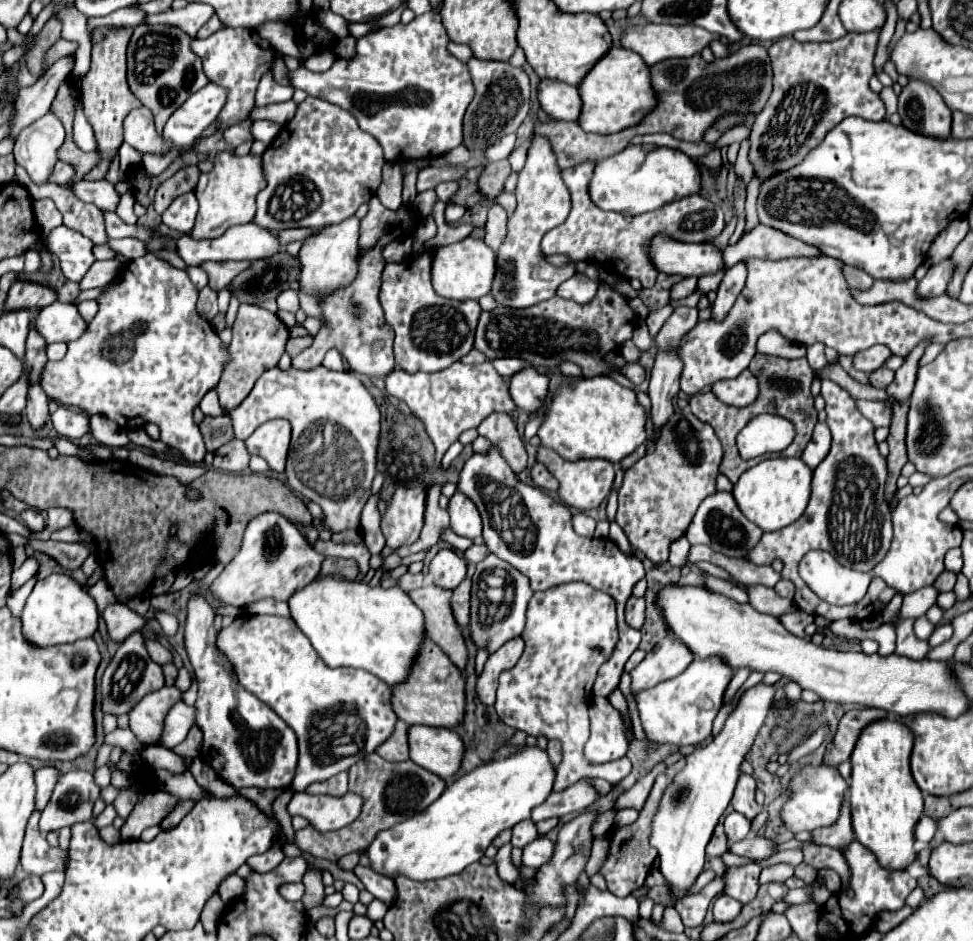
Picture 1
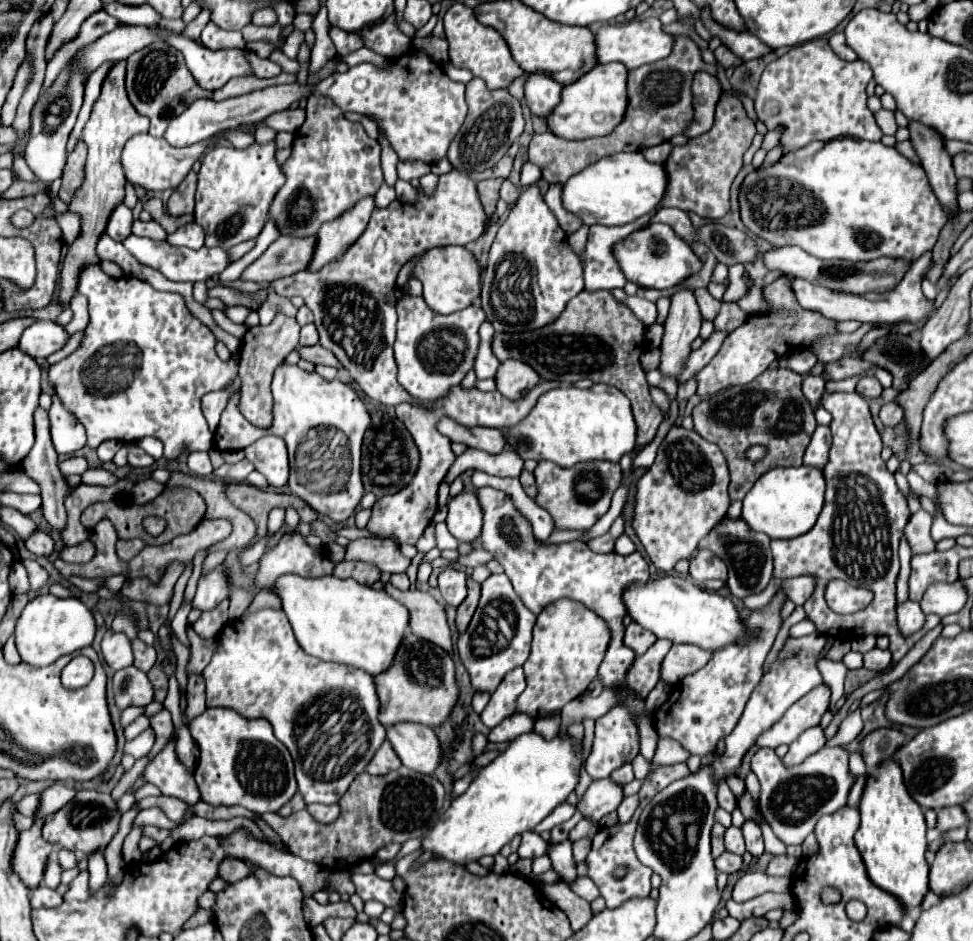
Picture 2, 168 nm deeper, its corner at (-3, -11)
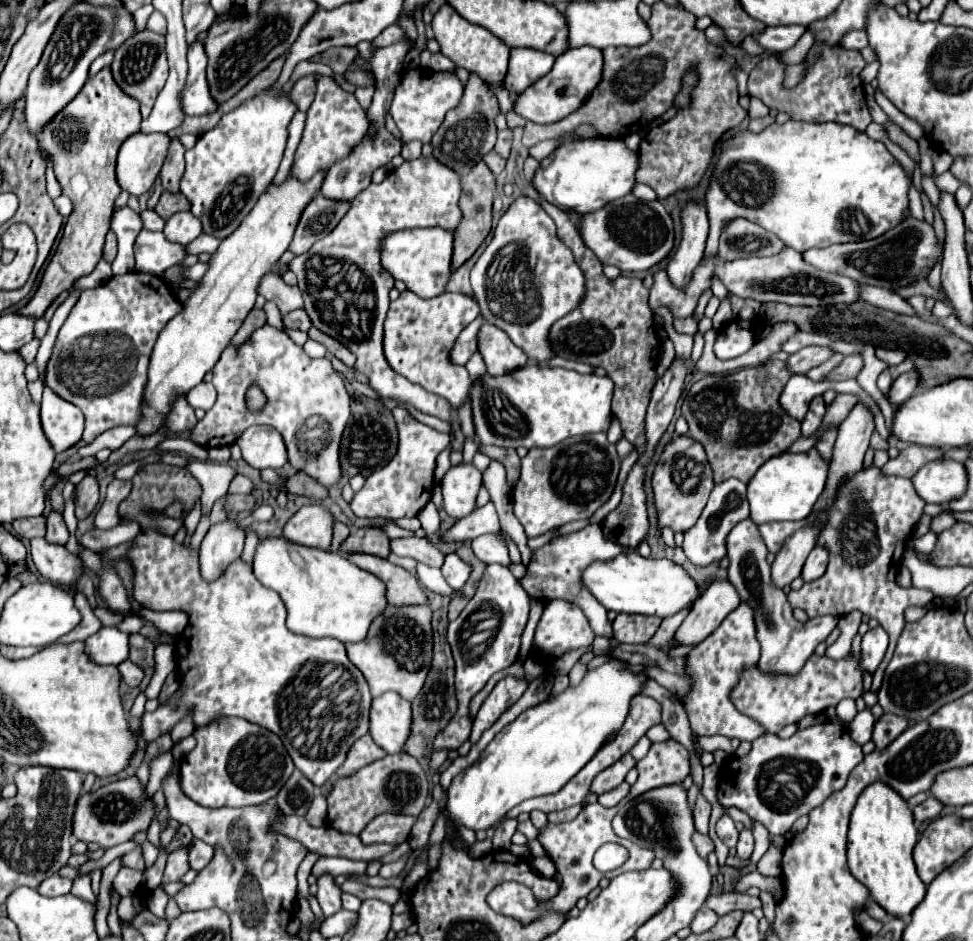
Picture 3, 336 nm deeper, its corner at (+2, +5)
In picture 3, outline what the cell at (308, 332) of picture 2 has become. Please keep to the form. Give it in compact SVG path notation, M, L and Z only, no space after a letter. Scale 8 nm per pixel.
M303 308L285 314L283 322L285 322L285 326L297 328L297 330L309 330L311 328L311 320L309 320L309 316L307 316L307 312Z

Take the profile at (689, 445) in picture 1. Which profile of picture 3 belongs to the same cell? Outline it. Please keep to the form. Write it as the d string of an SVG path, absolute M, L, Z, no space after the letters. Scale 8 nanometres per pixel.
M675 436L661 454L661 460L653 474L655 506L659 512L659 526L669 526L673 532L685 532L693 528L695 520L705 508L705 500L713 490L713 472L705 460L705 450L701 444L689 440L687 436Z

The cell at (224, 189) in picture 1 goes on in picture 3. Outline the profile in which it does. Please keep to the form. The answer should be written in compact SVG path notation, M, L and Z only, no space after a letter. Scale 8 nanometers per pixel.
M265 88L225 114L221 122L199 136L197 144L185 152L187 168L179 190L191 202L191 214L203 222L203 232L219 240L227 238L255 206L257 198L271 184L283 158L287 126L297 112L289 92Z

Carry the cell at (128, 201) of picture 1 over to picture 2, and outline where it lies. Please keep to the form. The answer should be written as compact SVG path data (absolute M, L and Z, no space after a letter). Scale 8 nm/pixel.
M134 220L132 222L132 234L154 238L154 240L164 240L166 238L166 230L158 222L154 222L154 220L150 220L150 222Z

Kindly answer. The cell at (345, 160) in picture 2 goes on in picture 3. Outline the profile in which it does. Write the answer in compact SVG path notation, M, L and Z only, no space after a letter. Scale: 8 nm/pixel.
M319 76L317 78L317 94L315 100L307 112L307 122L305 122L305 132L301 138L301 144L295 152L295 162L293 162L293 174L299 180L309 180L315 172L331 168L341 156L347 156L351 152L353 144L361 140L361 136L367 132L367 120L365 120L365 110L359 106L355 94L345 92L333 78Z

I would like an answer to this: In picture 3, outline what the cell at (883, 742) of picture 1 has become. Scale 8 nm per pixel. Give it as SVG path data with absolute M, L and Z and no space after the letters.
M875 782L867 786L851 814L851 824L849 824L849 842L847 842L847 864L849 872L869 890L869 896L889 914L897 918L907 918L913 908L925 898L925 884L917 876L917 868L913 862L913 848L917 844L917 828L913 826L913 812L909 810L907 802L897 796L887 784Z

